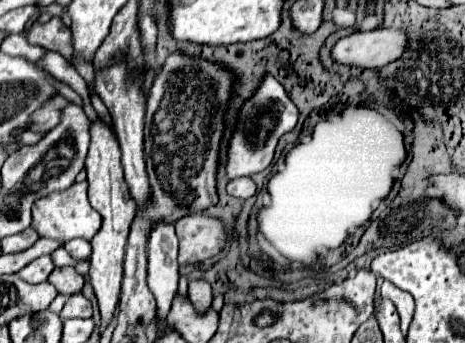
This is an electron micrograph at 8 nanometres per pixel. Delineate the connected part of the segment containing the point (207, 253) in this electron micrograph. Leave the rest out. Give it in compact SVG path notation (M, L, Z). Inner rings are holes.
M193 213L175 223L179 237L179 265L203 263L223 251L227 233L223 221L211 215Z

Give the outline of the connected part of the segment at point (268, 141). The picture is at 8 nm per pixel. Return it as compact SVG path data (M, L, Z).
M271 75L263 79L253 99L249 99L241 111L239 127L231 139L229 147L229 163L227 163L227 175L231 179L235 177L247 177L255 175L263 169L267 169L273 161L273 153L277 147L277 141L281 135L289 133L297 123L297 107L293 107L293 101Z

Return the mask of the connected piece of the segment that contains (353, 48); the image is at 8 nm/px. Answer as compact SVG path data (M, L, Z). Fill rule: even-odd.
M373 29L347 35L333 47L333 57L339 63L349 63L357 67L381 69L397 59L409 49L407 31L399 29Z

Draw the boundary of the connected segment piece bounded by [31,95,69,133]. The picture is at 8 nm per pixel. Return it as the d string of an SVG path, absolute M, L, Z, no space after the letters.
M61 95L53 97L41 111L37 111L37 115L33 115L33 127L31 131L49 131L51 127L55 127L61 121L61 111L65 109L69 101Z

